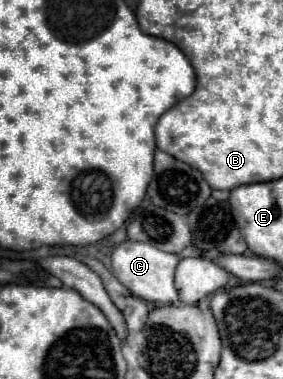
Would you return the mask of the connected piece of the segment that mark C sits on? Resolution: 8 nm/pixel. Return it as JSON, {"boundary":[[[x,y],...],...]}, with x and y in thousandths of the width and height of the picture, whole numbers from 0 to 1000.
{"boundary":[[[470,633],[420,644],[392,670],[392,702],[399,702],[406,734],[463,776],[477,776],[519,797],[548,797],[548,802],[625,802],[633,781],[611,755],[611,723],[618,723],[625,697],[633,697],[625,670],[597,670],[597,665],[576,665],[548,649],[534,649],[534,644],[470,639]]]}

